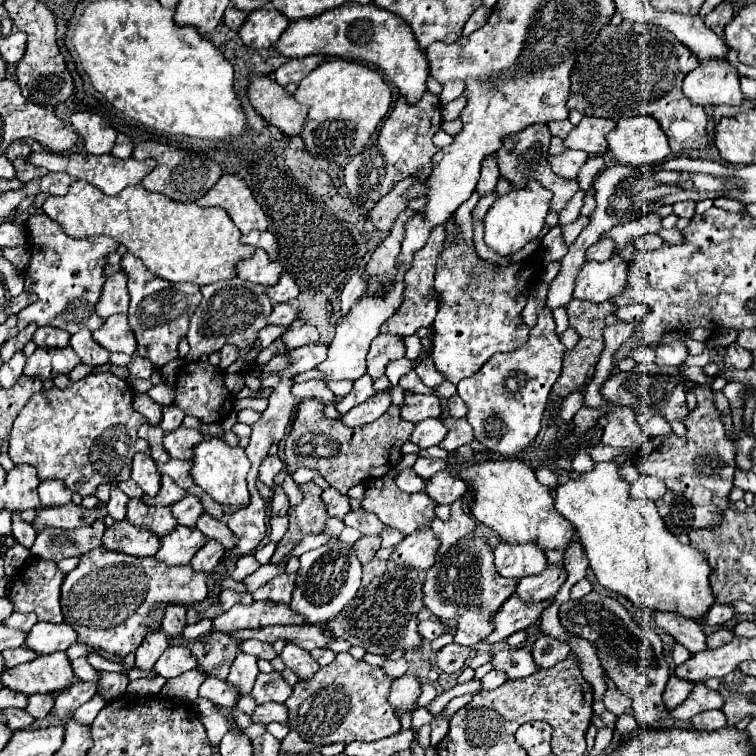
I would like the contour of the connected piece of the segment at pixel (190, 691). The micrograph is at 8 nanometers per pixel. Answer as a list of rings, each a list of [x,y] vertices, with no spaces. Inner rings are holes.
[[[186,672],[184,676],[178,676],[166,684],[166,696],[178,696],[184,700],[194,700],[198,696],[198,688],[204,682],[204,674],[198,672]]]

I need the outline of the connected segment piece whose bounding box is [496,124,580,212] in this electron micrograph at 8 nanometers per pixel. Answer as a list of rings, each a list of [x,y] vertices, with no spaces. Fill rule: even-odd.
[[[532,124],[532,126],[524,128],[524,132],[516,132],[512,136],[506,136],[504,144],[496,152],[496,156],[498,156],[498,166],[500,166],[502,178],[506,178],[512,186],[524,186],[528,180],[538,180],[544,188],[548,188],[554,194],[550,208],[554,212],[560,212],[580,188],[578,188],[576,180],[566,180],[566,178],[560,178],[552,172],[552,168],[548,164],[550,138],[552,138],[552,134],[550,134],[546,124]]]

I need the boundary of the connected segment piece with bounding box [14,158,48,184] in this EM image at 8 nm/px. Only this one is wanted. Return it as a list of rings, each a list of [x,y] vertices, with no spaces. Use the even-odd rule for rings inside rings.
[[[16,158],[16,160],[14,160],[14,168],[16,168],[16,178],[18,178],[20,182],[24,182],[24,184],[30,182],[30,180],[34,180],[34,178],[42,178],[42,176],[48,174],[48,170],[36,168],[36,166],[28,164],[26,158]]]

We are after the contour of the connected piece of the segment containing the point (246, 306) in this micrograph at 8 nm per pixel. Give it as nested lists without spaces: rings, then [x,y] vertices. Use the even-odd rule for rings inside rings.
[[[232,278],[202,286],[200,292],[202,302],[190,320],[190,330],[186,336],[190,344],[190,354],[186,356],[188,362],[198,360],[202,354],[218,352],[224,344],[250,348],[258,340],[258,332],[268,326],[266,316],[272,312],[272,302],[262,284]]]

